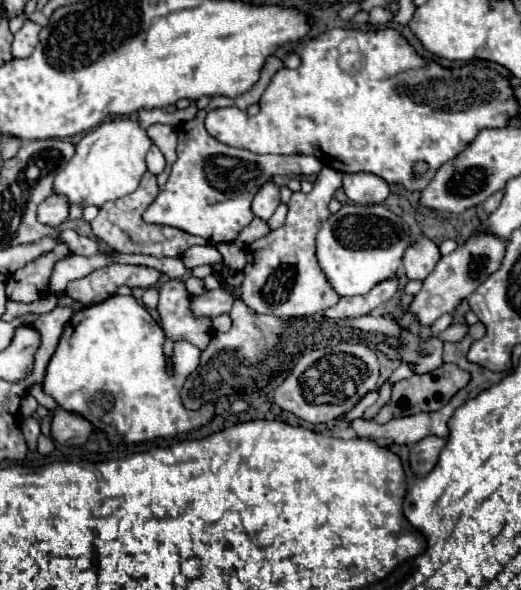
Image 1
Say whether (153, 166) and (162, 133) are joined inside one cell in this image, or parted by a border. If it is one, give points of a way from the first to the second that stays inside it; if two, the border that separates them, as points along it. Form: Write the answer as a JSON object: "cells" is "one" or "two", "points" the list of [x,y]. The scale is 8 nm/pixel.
{"cells":"two","points":[[153,145],[156,145],[160,149],[160,152],[162,152],[162,154],[164,155],[165,169]]}

